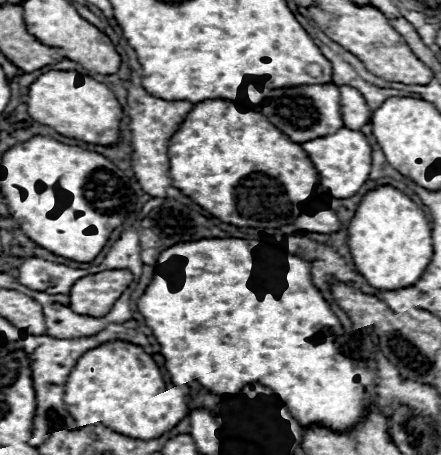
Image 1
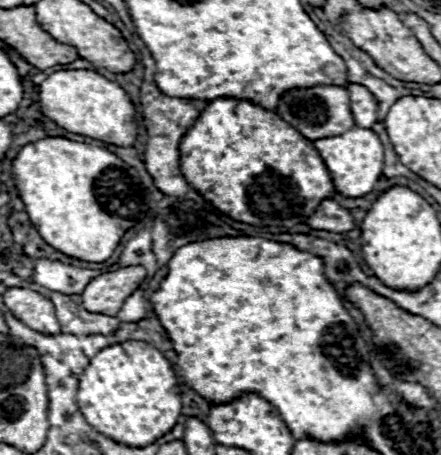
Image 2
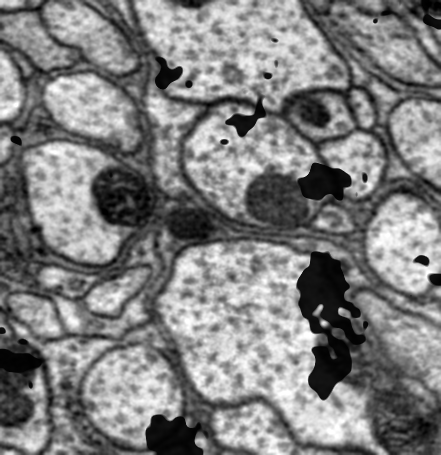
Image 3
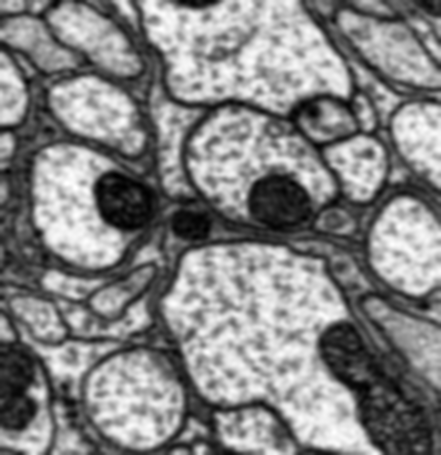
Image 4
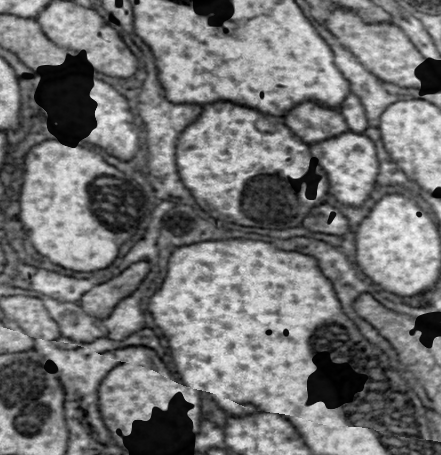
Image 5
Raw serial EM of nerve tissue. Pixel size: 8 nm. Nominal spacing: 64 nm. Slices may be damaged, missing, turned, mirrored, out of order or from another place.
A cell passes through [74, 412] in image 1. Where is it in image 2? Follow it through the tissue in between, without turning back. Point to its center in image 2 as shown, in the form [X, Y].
[130, 391]

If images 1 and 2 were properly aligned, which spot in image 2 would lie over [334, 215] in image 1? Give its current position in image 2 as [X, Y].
[344, 211]

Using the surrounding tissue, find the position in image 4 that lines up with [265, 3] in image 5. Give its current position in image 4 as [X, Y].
[277, 7]

